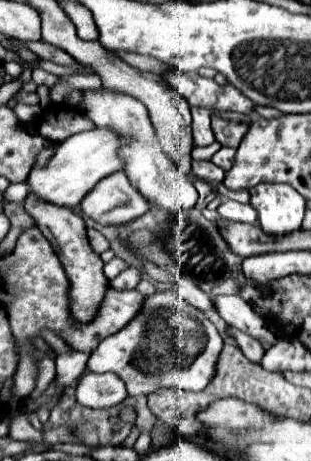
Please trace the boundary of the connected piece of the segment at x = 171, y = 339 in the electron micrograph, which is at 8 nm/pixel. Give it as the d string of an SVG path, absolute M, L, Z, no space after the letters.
M173 289L167 291L155 291L153 295L145 297L145 303L141 311L125 325L125 329L117 331L117 335L111 335L109 339L103 339L99 347L91 353L87 367L93 373L115 373L125 383L129 395L149 395L161 387L177 387L183 391L201 391L205 389L213 379L213 369L217 363L217 357L221 353L223 339L217 333L215 325L193 305L185 303Z

